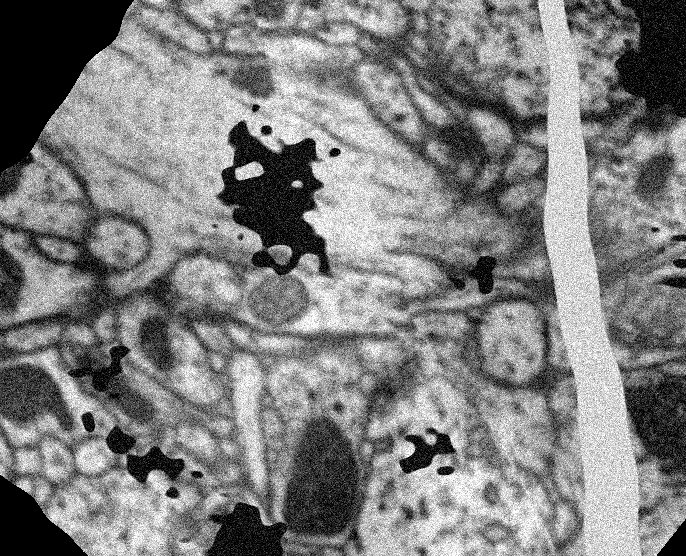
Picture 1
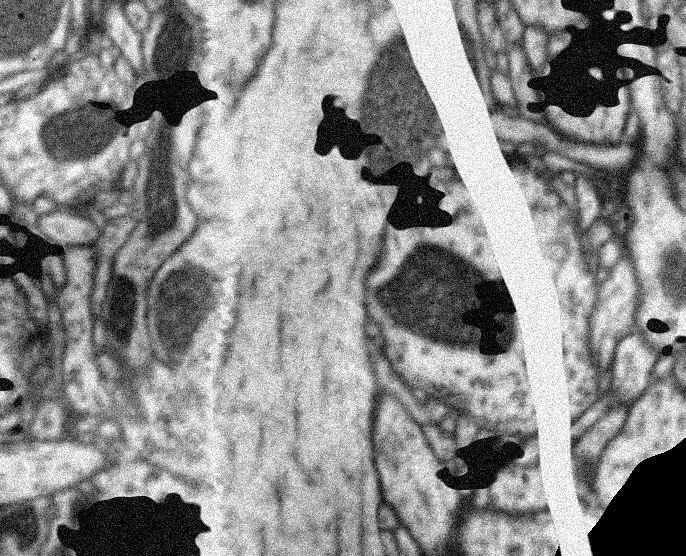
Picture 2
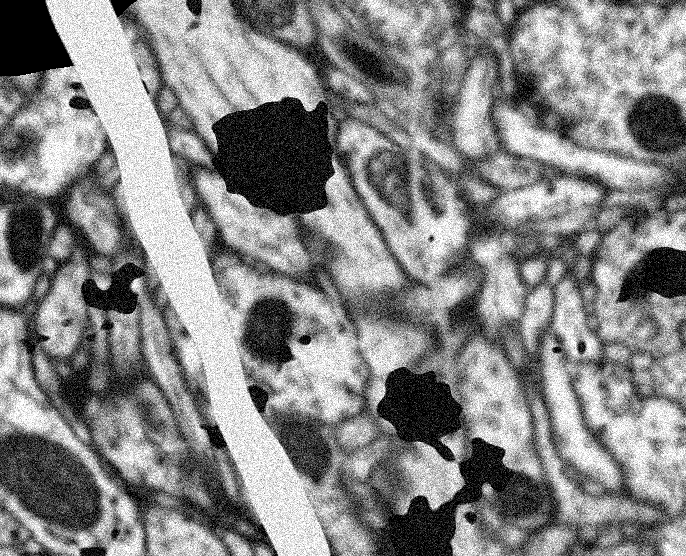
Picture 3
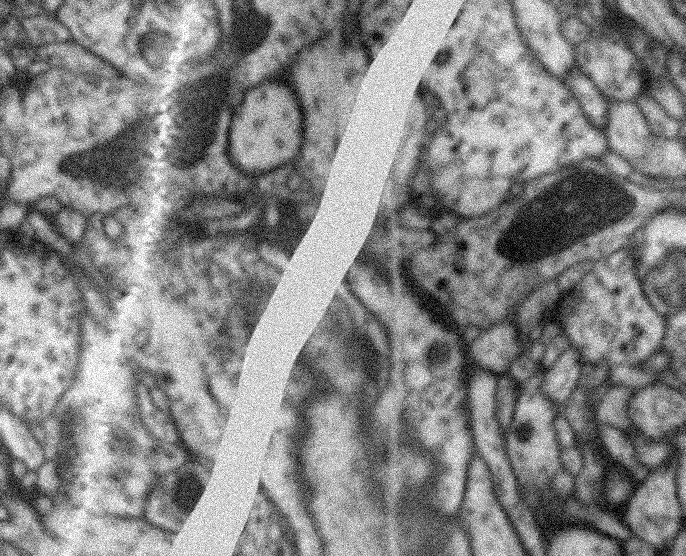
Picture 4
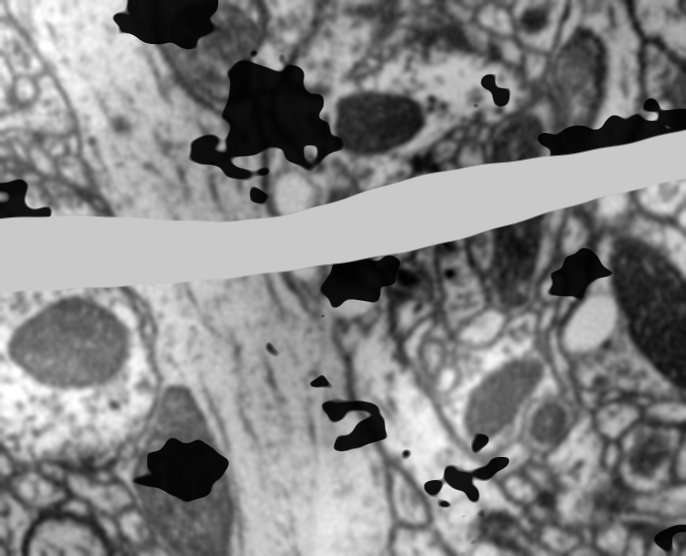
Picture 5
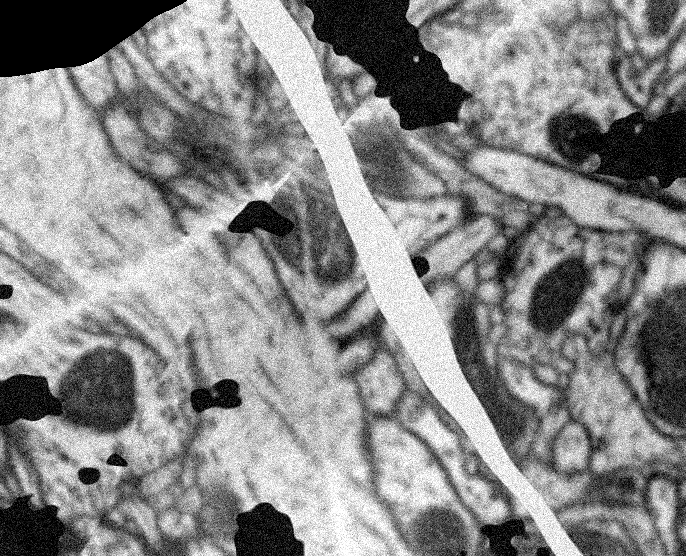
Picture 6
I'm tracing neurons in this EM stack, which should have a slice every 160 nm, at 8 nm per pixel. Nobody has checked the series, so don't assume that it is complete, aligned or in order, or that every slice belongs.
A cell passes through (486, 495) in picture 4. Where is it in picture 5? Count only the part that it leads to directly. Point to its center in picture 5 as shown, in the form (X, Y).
(411, 509)

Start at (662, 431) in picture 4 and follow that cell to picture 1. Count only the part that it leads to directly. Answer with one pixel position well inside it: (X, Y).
(93, 457)

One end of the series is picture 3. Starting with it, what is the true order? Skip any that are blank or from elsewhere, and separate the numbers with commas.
3, 6, 2, 5, 1, 4

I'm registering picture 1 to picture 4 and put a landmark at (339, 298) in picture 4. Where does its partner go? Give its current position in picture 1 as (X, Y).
(383, 233)

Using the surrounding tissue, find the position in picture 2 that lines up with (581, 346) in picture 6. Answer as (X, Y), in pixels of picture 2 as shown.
(87, 78)

